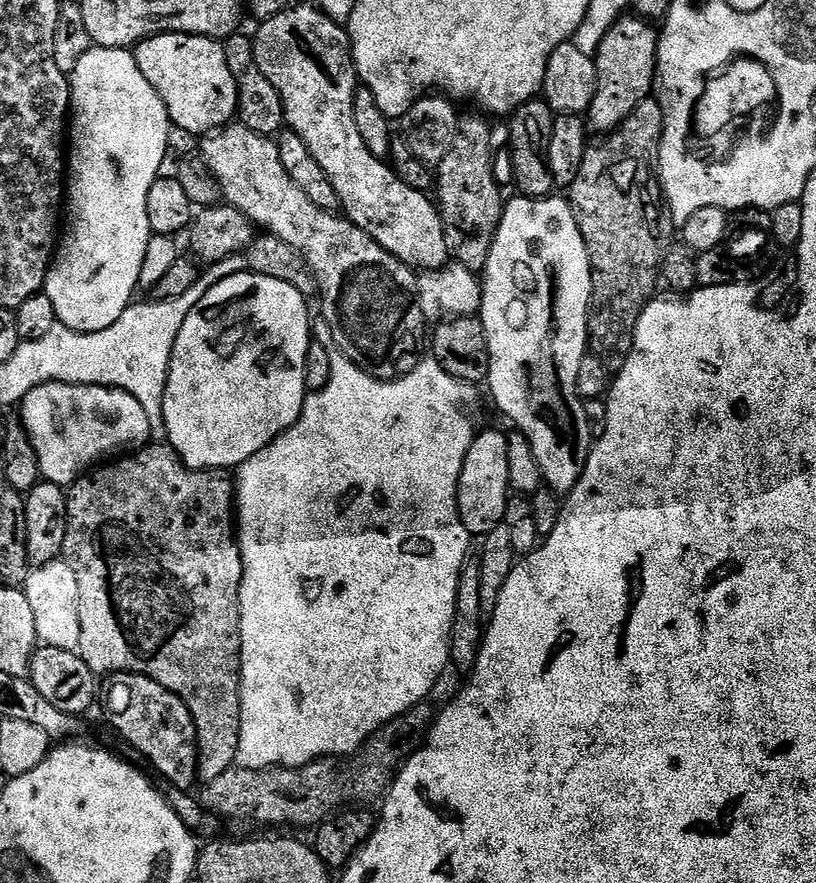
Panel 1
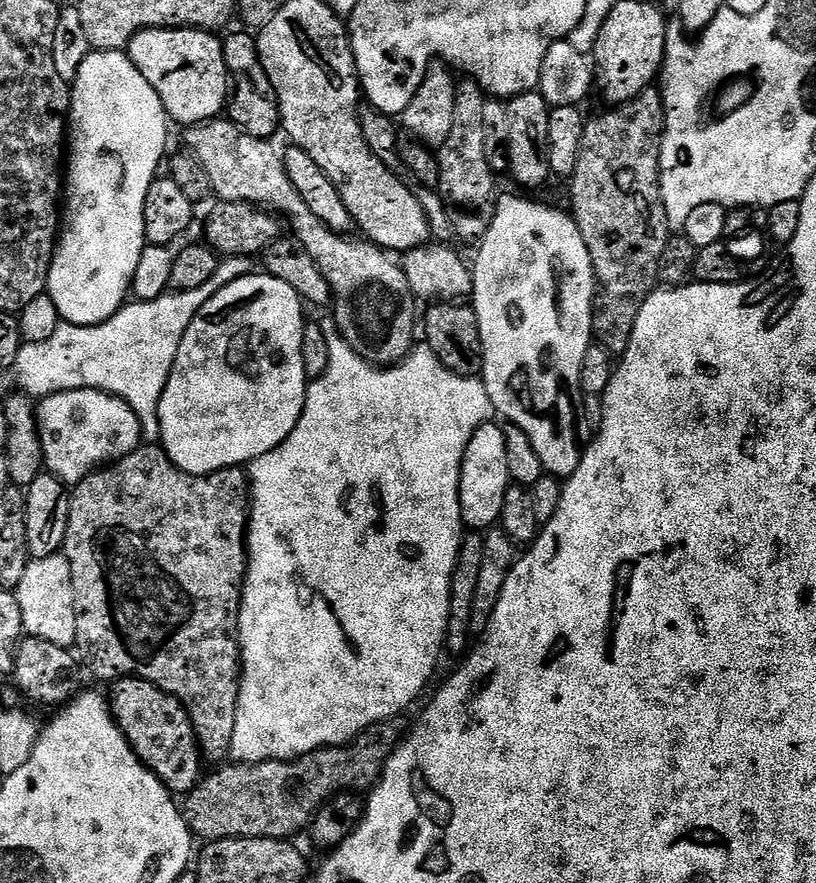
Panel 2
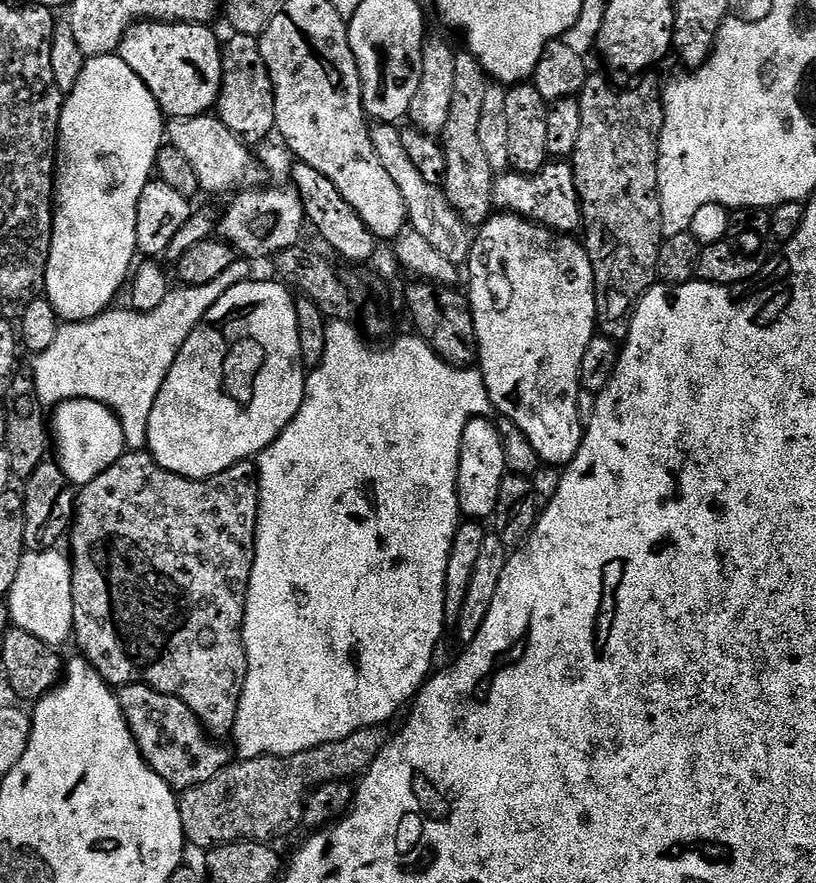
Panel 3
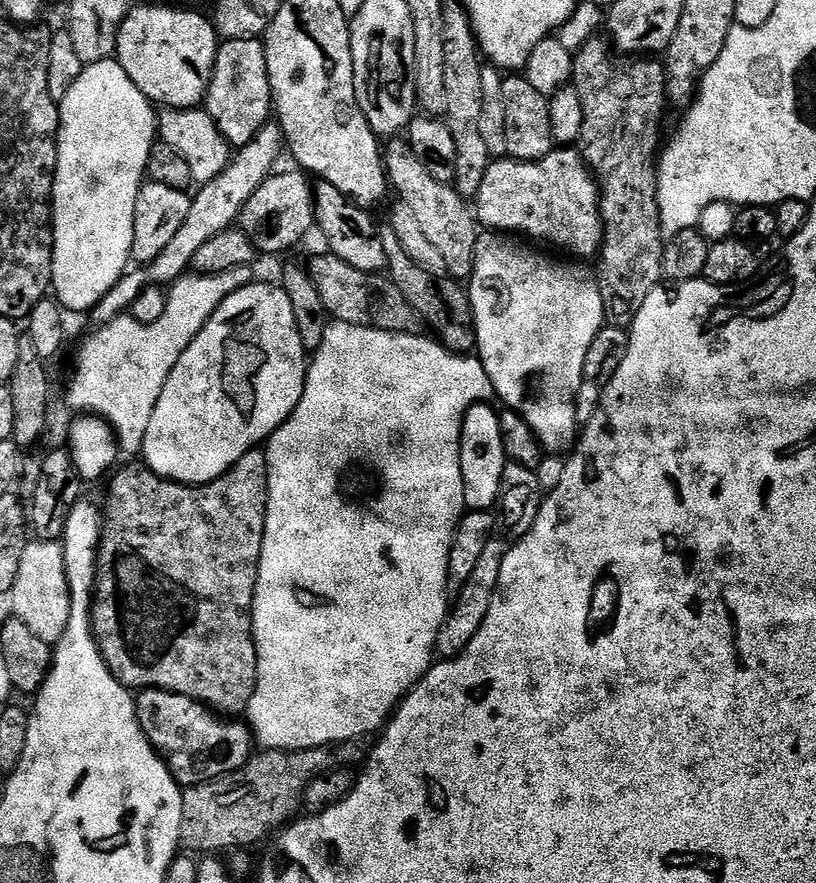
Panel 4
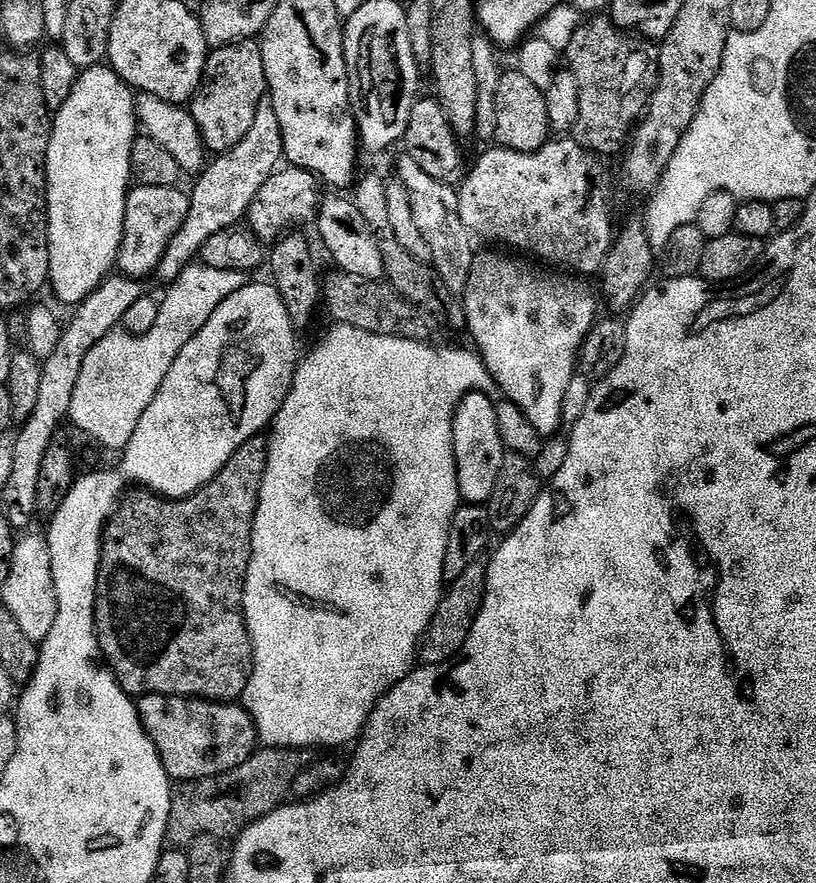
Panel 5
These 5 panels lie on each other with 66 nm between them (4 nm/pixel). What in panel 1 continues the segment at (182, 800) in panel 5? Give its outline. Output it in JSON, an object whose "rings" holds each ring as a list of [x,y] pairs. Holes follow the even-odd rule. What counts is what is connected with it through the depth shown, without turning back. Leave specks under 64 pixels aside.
{"rings":[[[428,706],[412,708],[404,716],[398,717],[394,726],[377,730],[351,758],[324,756],[321,760],[303,764],[301,768],[228,768],[226,774],[203,785],[204,793],[199,793],[198,799],[211,815],[221,821],[237,820],[240,824],[293,824],[296,828],[311,829],[339,813],[345,806],[372,806],[372,803],[375,805],[383,801],[392,787],[392,781],[396,779],[398,769],[424,743],[433,719],[433,709],[428,709]]]}

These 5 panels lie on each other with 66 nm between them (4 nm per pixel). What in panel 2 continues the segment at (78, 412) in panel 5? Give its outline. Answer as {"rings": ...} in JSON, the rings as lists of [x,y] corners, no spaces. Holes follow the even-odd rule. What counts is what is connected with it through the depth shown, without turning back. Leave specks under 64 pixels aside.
{"rings":[[[248,256],[227,257],[221,261],[213,277],[198,290],[167,292],[158,299],[125,303],[108,321],[98,325],[61,322],[46,342],[24,343],[18,350],[15,387],[33,398],[83,388],[115,393],[123,396],[136,411],[145,433],[159,433],[157,397],[140,396],[140,392],[159,394],[164,391],[178,346],[198,310],[230,282],[251,275],[255,271],[254,264],[255,261]]]}

